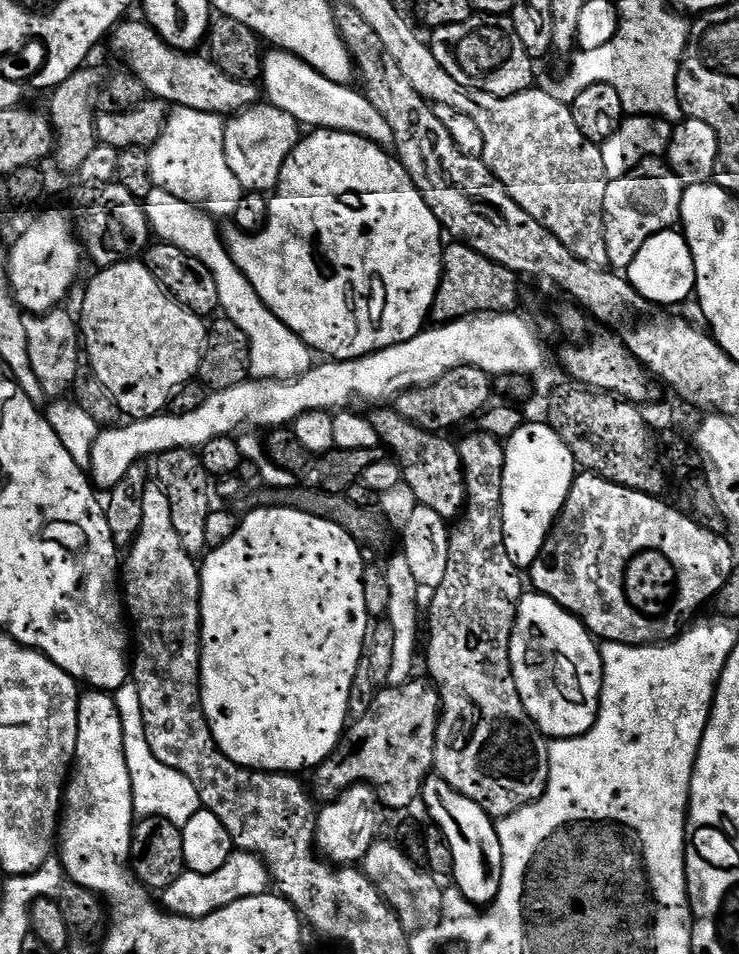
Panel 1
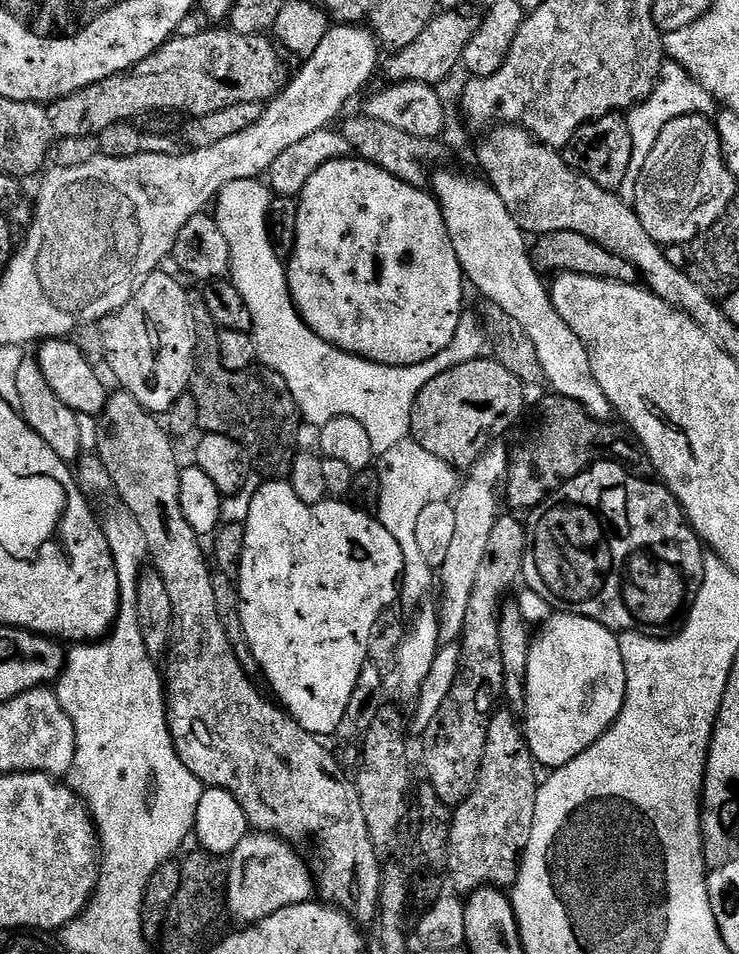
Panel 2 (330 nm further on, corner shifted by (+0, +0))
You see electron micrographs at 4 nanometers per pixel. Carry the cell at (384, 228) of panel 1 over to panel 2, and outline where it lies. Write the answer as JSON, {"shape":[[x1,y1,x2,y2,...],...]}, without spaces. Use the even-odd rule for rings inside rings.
{"shape":[[345,158,326,162,326,166,311,176,306,186,300,191,298,197,300,205,296,208,296,245,292,248,292,261,289,259,286,264,288,274,288,288,292,292,292,303,296,305,309,330,321,336,327,344,341,348,343,352,350,352,354,356,360,356,363,360,372,360,376,364,386,366,410,366,426,362,426,358,434,358,454,338,458,330,460,313,465,311,464,288,466,281,464,272,460,268,458,258,454,254,454,246,448,237,444,213,440,205,436,203,435,196,429,194,424,188,415,188,398,178,394,174,386,174,378,166,359,158]]}

